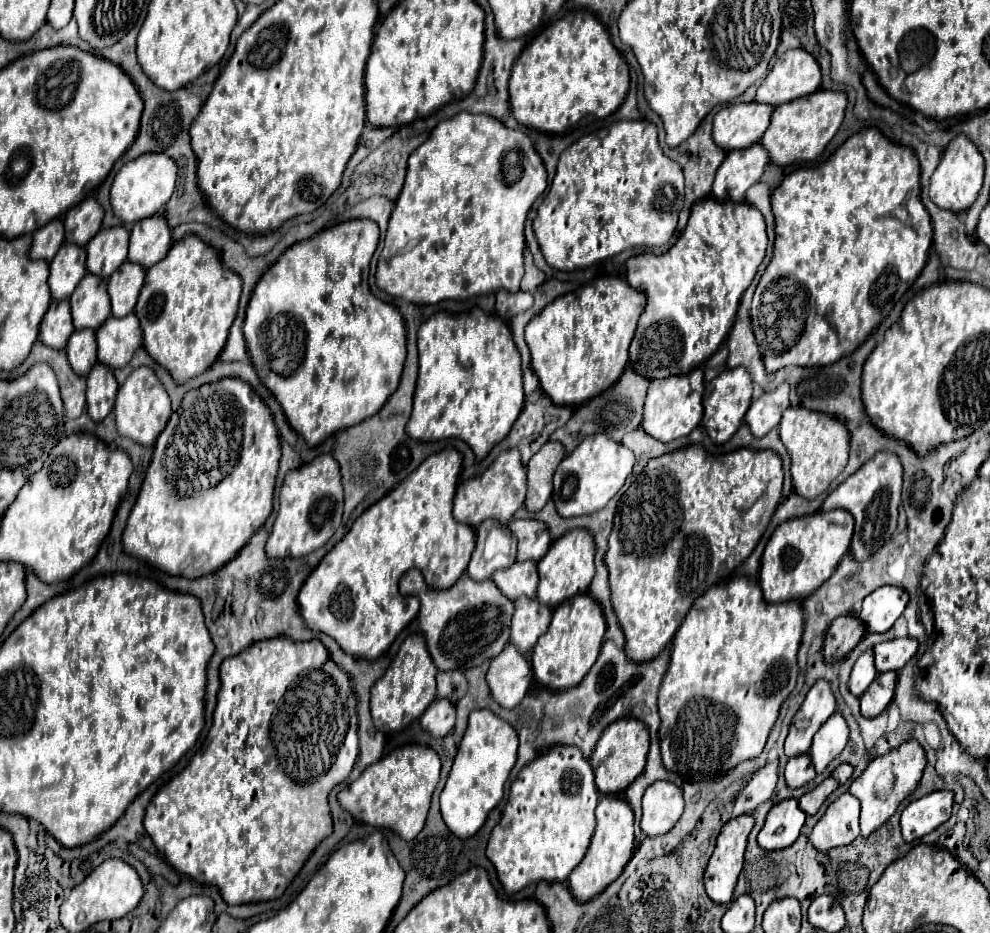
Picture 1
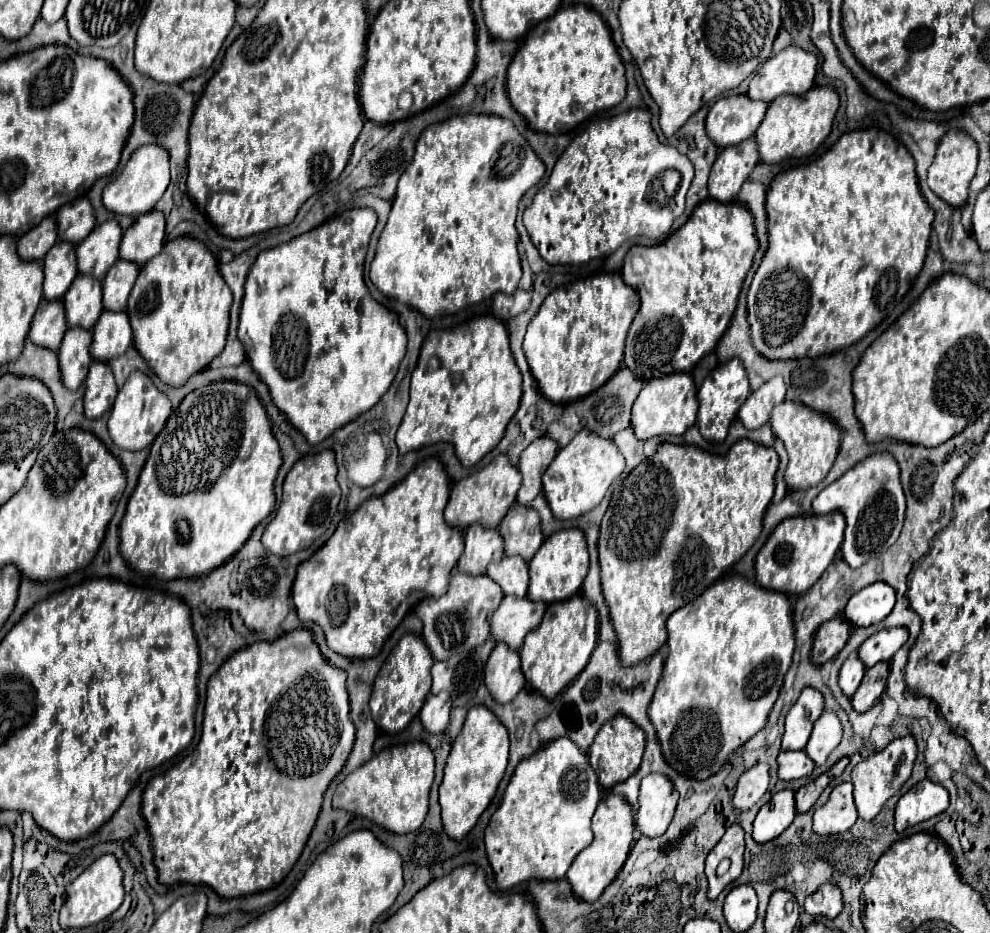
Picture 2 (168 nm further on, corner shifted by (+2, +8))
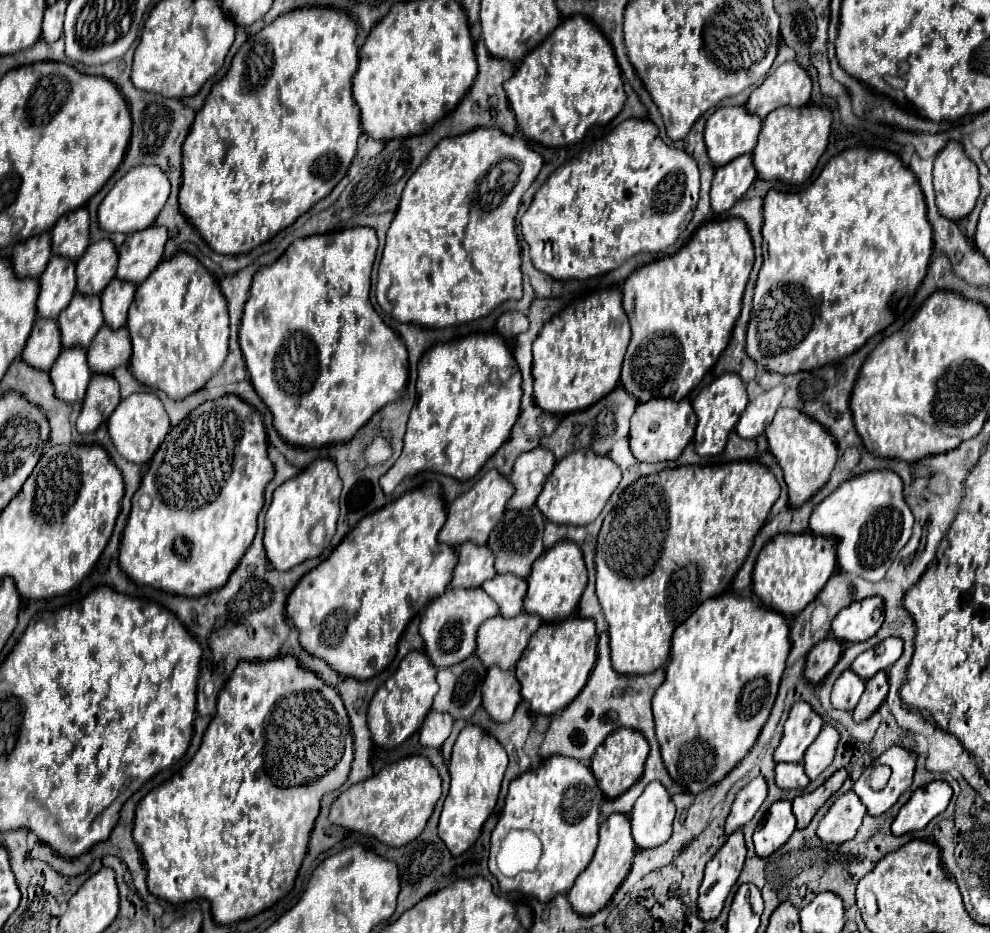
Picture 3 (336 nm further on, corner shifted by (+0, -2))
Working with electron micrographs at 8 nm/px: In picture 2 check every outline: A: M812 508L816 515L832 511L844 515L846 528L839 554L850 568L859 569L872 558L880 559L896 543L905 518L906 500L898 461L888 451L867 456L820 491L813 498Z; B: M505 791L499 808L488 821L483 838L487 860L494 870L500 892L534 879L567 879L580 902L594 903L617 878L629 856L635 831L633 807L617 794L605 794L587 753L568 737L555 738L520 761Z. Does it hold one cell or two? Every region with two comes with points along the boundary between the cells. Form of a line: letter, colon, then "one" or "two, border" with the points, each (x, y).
A: one
B: two, border (604, 793), (595, 807), (590, 822), (593, 839), (571, 862), (564, 876), (565, 878)

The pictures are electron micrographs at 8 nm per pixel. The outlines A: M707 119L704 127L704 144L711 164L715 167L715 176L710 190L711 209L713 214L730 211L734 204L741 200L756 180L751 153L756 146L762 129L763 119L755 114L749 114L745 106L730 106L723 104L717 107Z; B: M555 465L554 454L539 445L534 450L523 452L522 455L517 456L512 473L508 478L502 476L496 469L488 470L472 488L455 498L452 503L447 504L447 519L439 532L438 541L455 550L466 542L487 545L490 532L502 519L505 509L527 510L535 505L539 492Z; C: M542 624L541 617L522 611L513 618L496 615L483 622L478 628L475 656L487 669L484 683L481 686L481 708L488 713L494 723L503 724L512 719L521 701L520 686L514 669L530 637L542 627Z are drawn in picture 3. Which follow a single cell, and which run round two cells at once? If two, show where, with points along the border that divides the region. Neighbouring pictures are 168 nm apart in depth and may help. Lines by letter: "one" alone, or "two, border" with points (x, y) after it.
A: two, border (750, 153), (738, 155), (715, 168)
B: two, border (508, 478), (513, 491), (505, 503), (506, 508)
C: two, border (487, 669), (490, 666), (496, 666), (504, 670), (513, 670)

